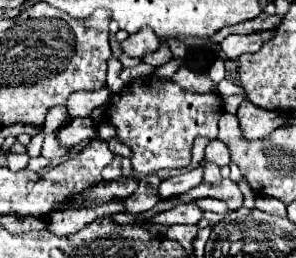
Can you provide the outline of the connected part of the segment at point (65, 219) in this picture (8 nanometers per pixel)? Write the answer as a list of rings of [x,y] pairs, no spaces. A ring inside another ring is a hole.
[[[99,204],[95,210],[63,210],[63,212],[55,212],[47,216],[47,230],[51,234],[59,234],[59,236],[67,236],[73,234],[81,228],[85,228],[89,222],[101,218],[101,216],[109,216],[113,212],[123,212],[123,204]]]

